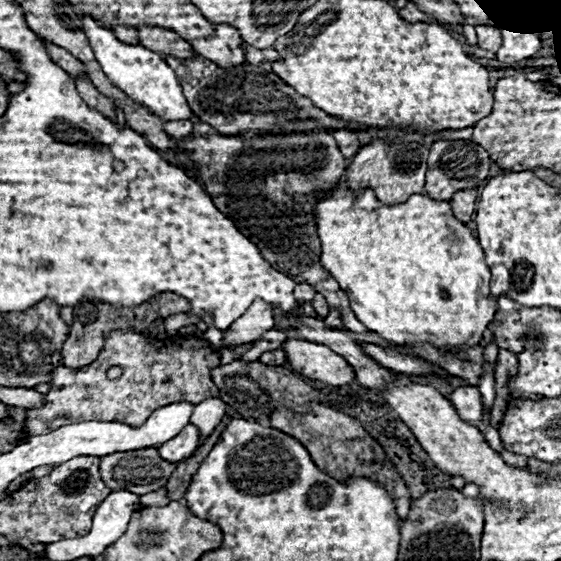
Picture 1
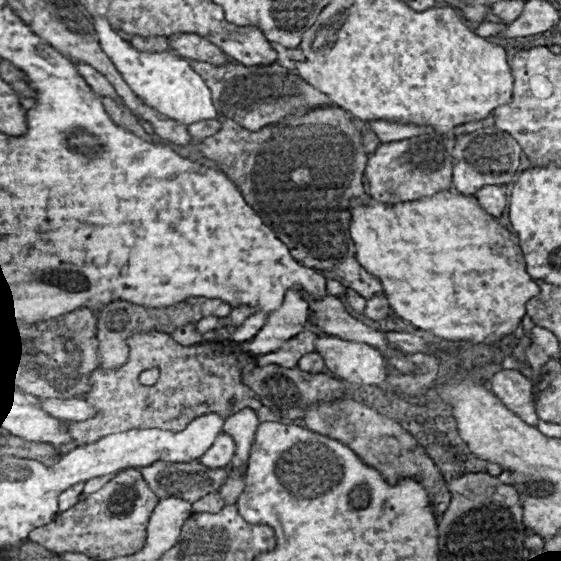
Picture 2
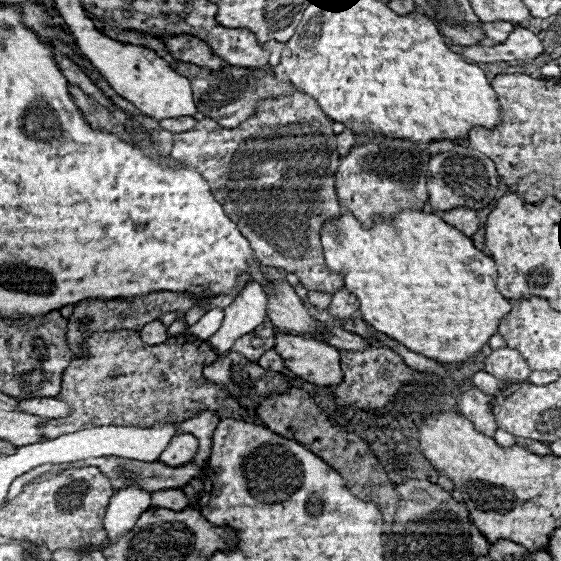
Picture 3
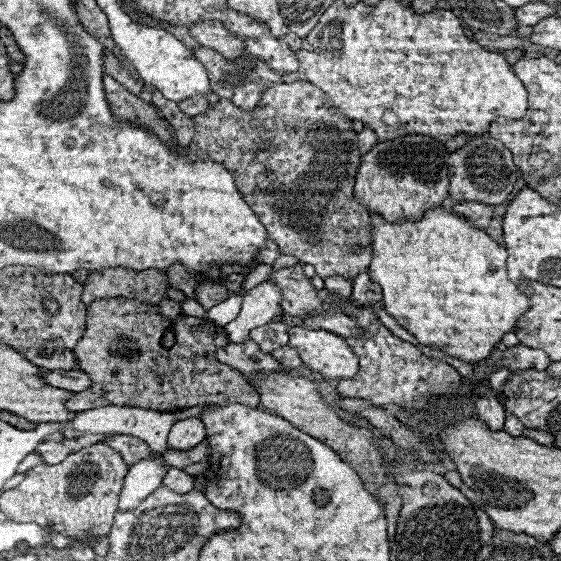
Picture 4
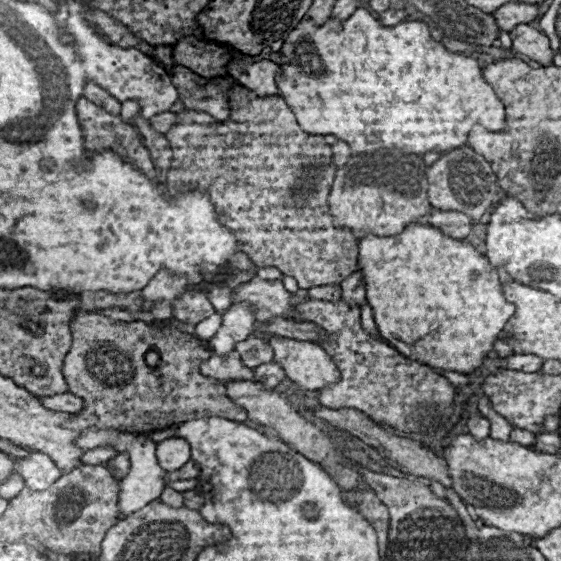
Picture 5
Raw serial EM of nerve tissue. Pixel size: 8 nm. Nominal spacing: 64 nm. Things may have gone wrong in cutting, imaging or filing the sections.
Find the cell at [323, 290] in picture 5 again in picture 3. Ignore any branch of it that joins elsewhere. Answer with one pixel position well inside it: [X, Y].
[320, 300]

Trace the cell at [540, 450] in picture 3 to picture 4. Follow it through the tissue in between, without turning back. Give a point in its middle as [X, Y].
[541, 437]

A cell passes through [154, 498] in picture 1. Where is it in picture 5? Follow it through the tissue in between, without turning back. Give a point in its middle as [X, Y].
[174, 499]

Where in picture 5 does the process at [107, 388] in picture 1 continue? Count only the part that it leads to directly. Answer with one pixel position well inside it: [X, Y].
[107, 366]

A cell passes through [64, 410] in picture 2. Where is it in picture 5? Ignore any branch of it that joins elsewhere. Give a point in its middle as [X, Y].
[65, 402]

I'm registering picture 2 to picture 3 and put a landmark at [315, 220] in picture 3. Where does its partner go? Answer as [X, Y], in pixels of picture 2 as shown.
[348, 219]

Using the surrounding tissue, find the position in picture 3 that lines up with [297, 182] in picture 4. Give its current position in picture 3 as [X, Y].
[276, 192]

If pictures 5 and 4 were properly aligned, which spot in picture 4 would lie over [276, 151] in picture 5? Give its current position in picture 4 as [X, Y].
[299, 138]

